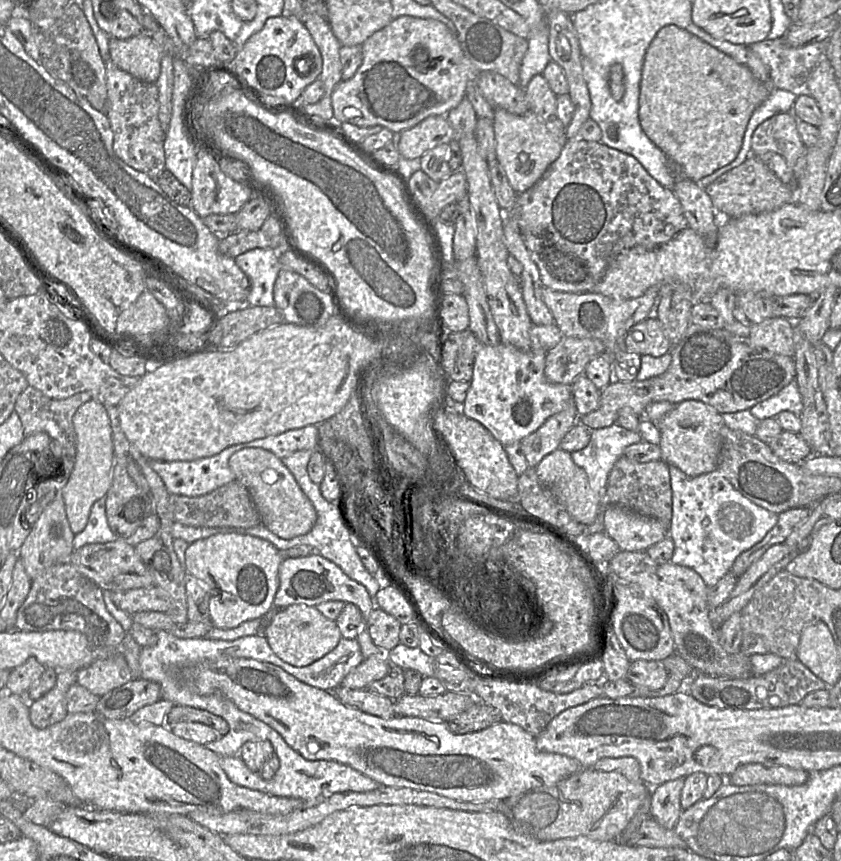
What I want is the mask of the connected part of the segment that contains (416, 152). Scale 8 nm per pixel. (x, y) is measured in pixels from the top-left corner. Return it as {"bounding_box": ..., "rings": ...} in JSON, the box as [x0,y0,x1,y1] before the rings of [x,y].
{"bounding_box":[397,116,451,158],"rings":[[[430,116],[399,134],[397,149],[401,158],[421,158],[441,143],[449,143],[451,129],[446,116]]]}

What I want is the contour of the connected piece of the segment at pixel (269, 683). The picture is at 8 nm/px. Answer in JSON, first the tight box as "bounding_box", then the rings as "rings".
{"bounding_box":[188,657,584,801],"rings":[[[228,657],[202,662],[190,670],[188,687],[198,695],[220,694],[231,700],[240,710],[276,730],[307,760],[337,761],[380,785],[429,791],[457,801],[506,800],[532,788],[553,786],[584,768],[574,758],[539,751],[536,737],[514,723],[501,721],[480,731],[455,734],[446,721],[399,715],[383,719],[347,706],[332,691],[310,686],[279,666],[255,659]]]}

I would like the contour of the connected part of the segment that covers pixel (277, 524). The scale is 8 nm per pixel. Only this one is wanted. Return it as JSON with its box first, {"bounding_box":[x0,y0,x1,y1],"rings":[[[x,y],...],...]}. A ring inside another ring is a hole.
{"bounding_box":[228,448,317,539],"rings":[[[244,448],[235,452],[228,461],[235,480],[248,491],[260,516],[261,523],[283,539],[308,533],[316,523],[317,513],[294,476],[272,452],[262,448]]]}

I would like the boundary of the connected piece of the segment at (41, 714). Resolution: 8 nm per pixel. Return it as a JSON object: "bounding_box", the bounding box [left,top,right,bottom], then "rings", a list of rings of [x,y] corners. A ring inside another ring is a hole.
{"bounding_box":[29,671,77,729],"rings":[[[58,671],[55,686],[38,700],[29,702],[31,723],[45,729],[65,719],[68,714],[66,695],[76,682],[77,671]]]}

